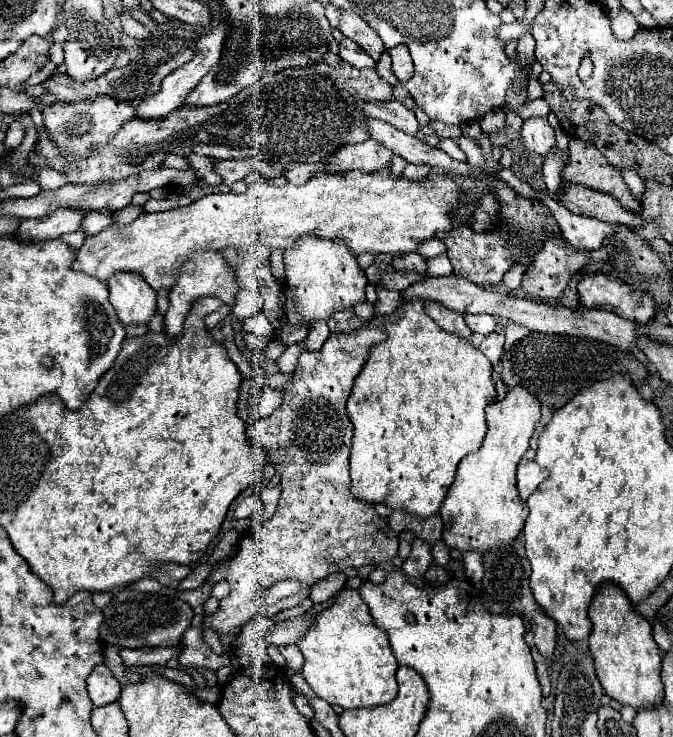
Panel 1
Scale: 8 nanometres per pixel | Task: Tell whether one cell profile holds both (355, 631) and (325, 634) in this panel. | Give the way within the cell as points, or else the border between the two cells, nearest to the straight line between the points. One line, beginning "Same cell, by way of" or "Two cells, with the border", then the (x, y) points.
Same cell, by way of (340, 643)

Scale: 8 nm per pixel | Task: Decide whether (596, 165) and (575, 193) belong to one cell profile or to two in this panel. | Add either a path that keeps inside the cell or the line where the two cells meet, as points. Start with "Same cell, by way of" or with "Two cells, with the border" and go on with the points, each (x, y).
Two cells, with the border (565, 183), (582, 184), (582, 186), (592, 188), (592, 190), (610, 194), (610, 196), (618, 200), (622, 208), (640, 213)

